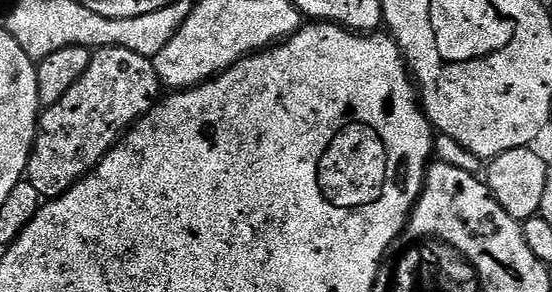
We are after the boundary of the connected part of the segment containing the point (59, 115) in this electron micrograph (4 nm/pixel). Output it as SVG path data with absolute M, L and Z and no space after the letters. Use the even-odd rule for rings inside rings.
M100 47L92 54L89 69L81 73L81 77L51 107L46 108L39 116L39 125L35 133L35 143L31 146L31 156L27 162L26 182L37 189L44 199L56 199L63 195L71 186L83 179L111 152L112 147L123 138L131 126L149 109L154 107L161 95L161 84L157 77L154 62L141 53L133 53L133 49L120 47Z

